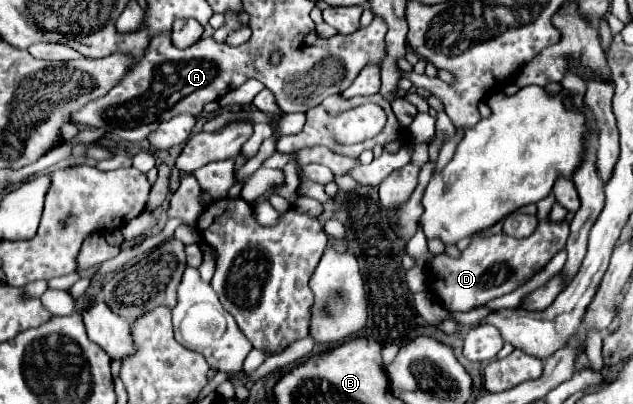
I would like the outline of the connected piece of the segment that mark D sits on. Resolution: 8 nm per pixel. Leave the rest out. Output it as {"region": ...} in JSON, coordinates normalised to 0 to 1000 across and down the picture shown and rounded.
{"region":[[[874,483],[852,498],[852,562],[833,592],[807,592],[804,582],[785,577],[773,587],[754,587],[741,601],[741,611],[728,626],[725,641],[709,631],[687,631],[678,656],[678,705],[690,730],[694,750],[716,770],[741,770],[754,755],[763,755],[782,735],[814,720],[826,700],[833,700],[845,671],[852,676],[877,626],[893,616],[893,597],[899,587],[899,552],[870,552],[867,527],[874,507]]]}

